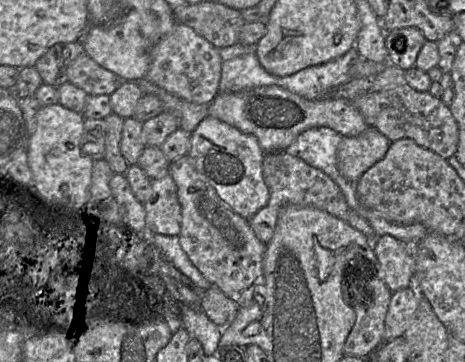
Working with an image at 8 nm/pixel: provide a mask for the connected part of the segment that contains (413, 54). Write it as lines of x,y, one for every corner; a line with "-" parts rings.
404,27
385,32
388,62
404,71
414,67
417,55
425,42
424,35
416,27

